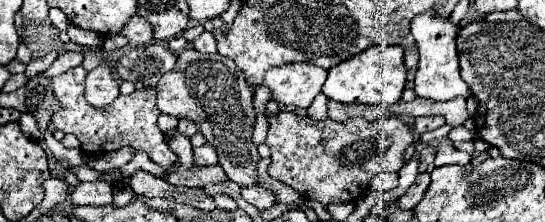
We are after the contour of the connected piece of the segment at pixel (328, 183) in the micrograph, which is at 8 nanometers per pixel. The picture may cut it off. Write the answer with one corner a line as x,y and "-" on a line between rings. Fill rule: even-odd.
281,110
277,116
267,116
267,120
269,132
265,144
271,148
269,176
323,206
361,200
369,192
375,174
401,170
403,150
413,142
413,130
399,118
381,118
375,122
351,118
347,122
333,122
329,118
313,120

